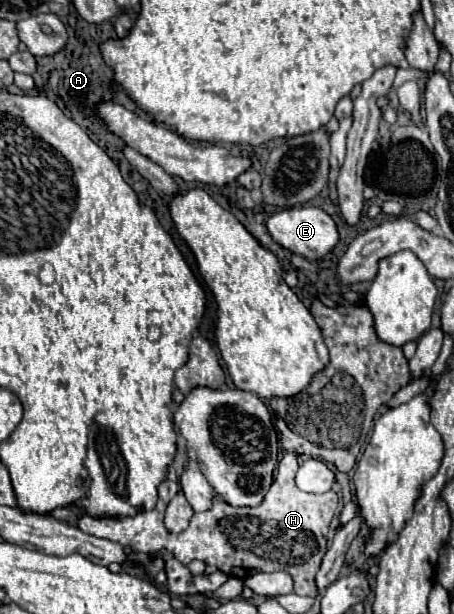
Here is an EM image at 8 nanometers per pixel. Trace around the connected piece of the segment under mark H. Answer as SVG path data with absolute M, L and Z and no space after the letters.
M287 451L277 465L271 489L259 507L231 507L217 497L213 501L213 509L195 513L191 519L191 527L177 535L169 533L163 522L167 505L179 488L178 483L173 481L163 481L159 485L159 501L153 511L141 511L135 517L93 519L89 515L79 515L75 507L55 509L51 515L71 525L77 525L89 535L129 545L137 553L153 553L165 549L173 553L183 565L199 559L205 565L215 565L225 575L233 575L239 579L259 571L289 571L295 579L297 589L297 585L315 585L315 573L327 551L329 525L337 511L335 491L329 491L325 495L309 495L297 489L297 467L299 455Z

